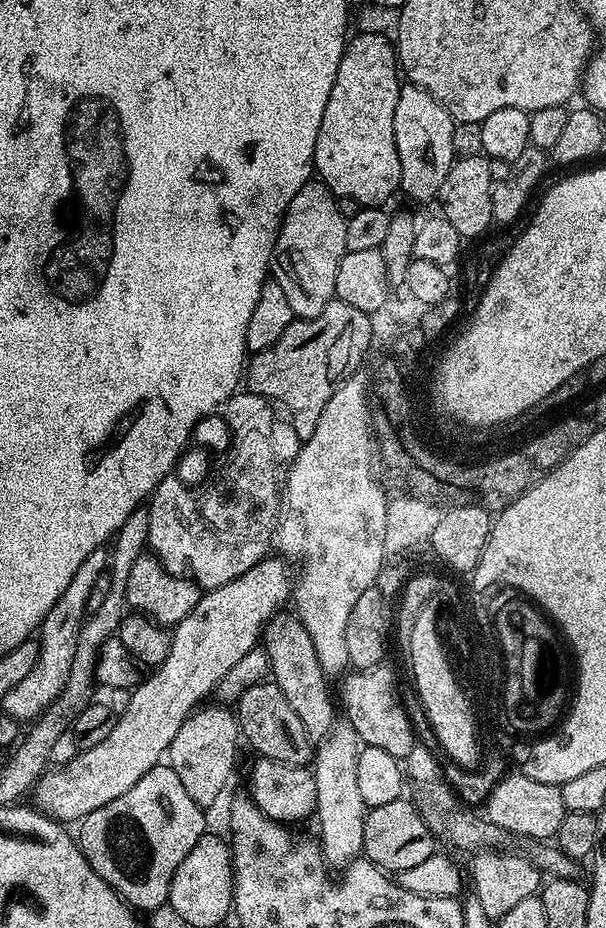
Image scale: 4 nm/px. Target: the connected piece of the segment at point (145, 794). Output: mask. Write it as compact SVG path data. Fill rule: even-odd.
M161 762L142 774L126 794L86 814L78 824L78 843L94 871L133 909L152 912L168 904L174 870L178 870L182 858L205 836L204 812L186 794L182 778L174 774L171 766Z

